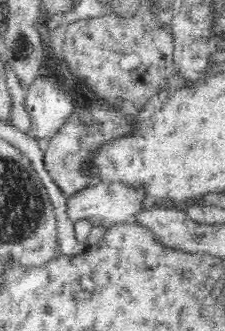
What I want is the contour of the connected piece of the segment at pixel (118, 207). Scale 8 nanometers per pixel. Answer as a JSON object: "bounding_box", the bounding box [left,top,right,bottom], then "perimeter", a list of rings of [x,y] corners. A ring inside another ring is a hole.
{"bounding_box":[67,181,148,228],"perimeter":[[[96,181],[90,187],[71,196],[67,213],[73,222],[87,219],[94,225],[107,228],[116,223],[135,222],[137,216],[144,212],[143,200],[146,197],[148,197],[148,191],[145,187],[125,185],[121,181]]]}

